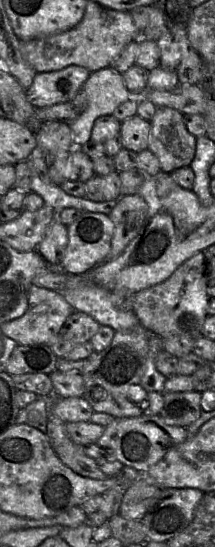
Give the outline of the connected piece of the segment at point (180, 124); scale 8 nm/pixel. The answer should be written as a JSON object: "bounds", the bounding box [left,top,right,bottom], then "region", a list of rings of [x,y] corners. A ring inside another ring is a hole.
{"bounds":[148,107,196,173],"region":[[[170,107],[157,108],[151,120],[148,149],[159,160],[163,172],[171,173],[178,168],[191,164],[196,151],[196,137],[187,130],[184,115],[180,111]]]}

